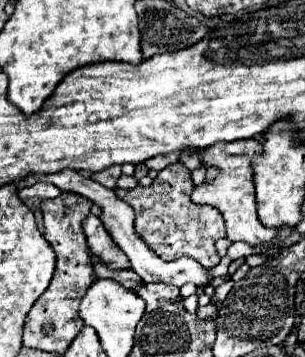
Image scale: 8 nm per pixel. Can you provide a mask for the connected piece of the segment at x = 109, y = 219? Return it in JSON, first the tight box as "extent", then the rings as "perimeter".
{"extent":[18,169,212,287],"perimeter":[[[72,169],[54,173],[54,175],[38,175],[38,177],[30,175],[30,177],[22,179],[22,181],[18,183],[18,187],[22,189],[22,187],[28,187],[28,185],[34,185],[36,181],[54,183],[60,191],[80,193],[80,195],[84,195],[86,199],[90,199],[92,203],[96,203],[96,205],[102,209],[100,219],[102,219],[106,231],[110,233],[110,237],[114,239],[114,243],[128,255],[132,269],[140,275],[142,281],[146,281],[146,283],[166,283],[166,285],[176,285],[176,287],[182,287],[184,283],[194,283],[196,287],[204,287],[204,285],[210,283],[210,279],[212,279],[212,277],[210,277],[210,271],[208,271],[206,267],[202,267],[198,261],[194,261],[194,259],[190,259],[190,257],[178,257],[178,259],[174,259],[174,261],[162,261],[158,255],[154,255],[154,253],[146,247],[146,243],[134,233],[134,211],[132,211],[126,203],[122,203],[122,199],[116,197],[114,189],[108,189],[108,187],[104,187],[104,185],[100,185],[100,183],[96,183],[96,181],[92,181],[92,179],[88,179],[88,177],[82,177],[78,171],[72,171]]]}

